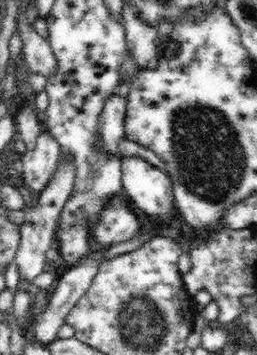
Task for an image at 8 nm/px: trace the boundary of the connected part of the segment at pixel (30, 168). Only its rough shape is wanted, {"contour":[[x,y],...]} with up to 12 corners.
{"contour":[[47,129],[21,155],[25,190],[44,191],[64,156]]}

